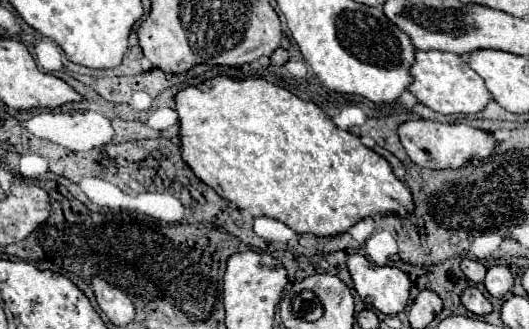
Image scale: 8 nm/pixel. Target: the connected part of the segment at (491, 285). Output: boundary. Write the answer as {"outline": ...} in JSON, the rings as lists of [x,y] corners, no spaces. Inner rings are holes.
{"outline":[[[493,265],[493,267],[487,269],[487,277],[485,277],[483,283],[485,283],[489,295],[505,297],[509,293],[509,289],[513,287],[513,275],[511,275],[509,267]]]}

